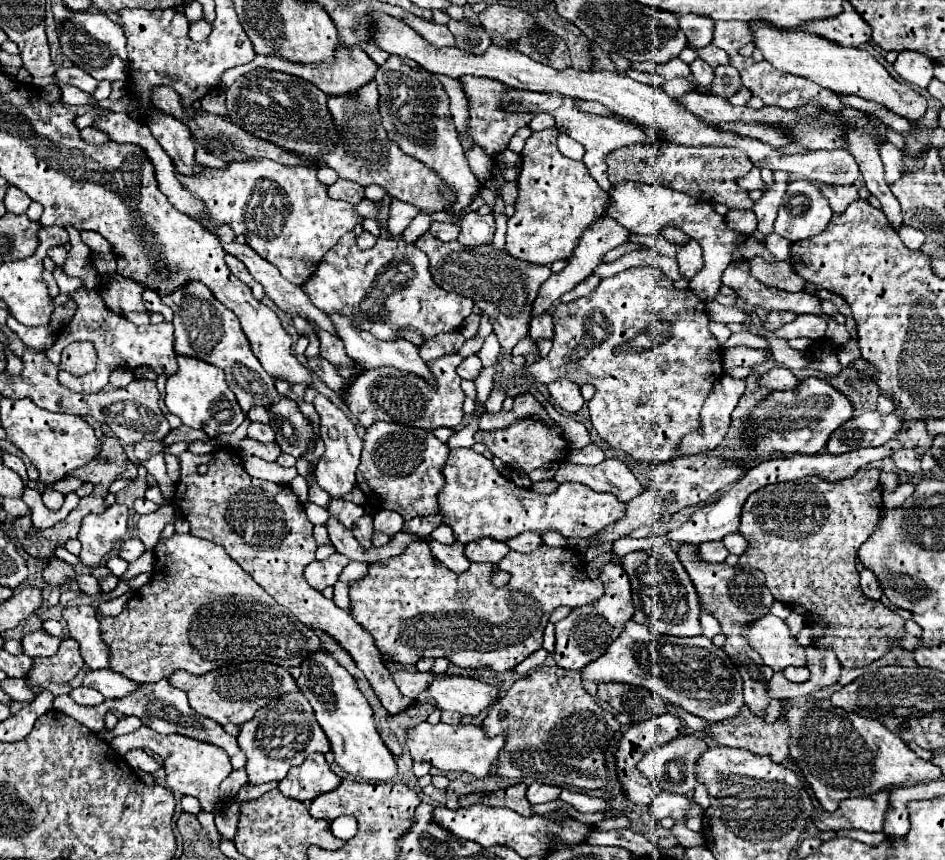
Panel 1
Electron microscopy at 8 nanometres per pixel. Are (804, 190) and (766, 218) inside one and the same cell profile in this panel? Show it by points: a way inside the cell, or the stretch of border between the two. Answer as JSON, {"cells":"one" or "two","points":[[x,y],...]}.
{"cells":"two","points":[[774,231],[774,224],[778,217],[778,210],[782,203],[783,195],[792,179]]}

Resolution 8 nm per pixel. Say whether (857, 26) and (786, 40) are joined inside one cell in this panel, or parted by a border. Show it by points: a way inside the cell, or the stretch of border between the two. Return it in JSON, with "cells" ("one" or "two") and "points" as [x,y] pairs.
{"cells":"two","points":[[792,30],[819,35],[820,38],[827,39],[828,42],[837,43],[837,45],[843,47],[859,48]]}

